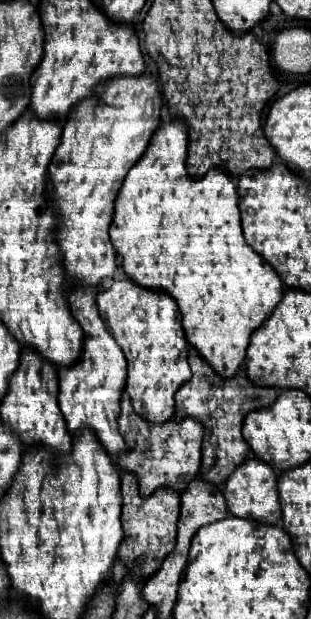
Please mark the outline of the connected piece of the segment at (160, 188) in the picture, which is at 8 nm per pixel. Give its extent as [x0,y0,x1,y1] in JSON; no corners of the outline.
[110,116,284,376]

